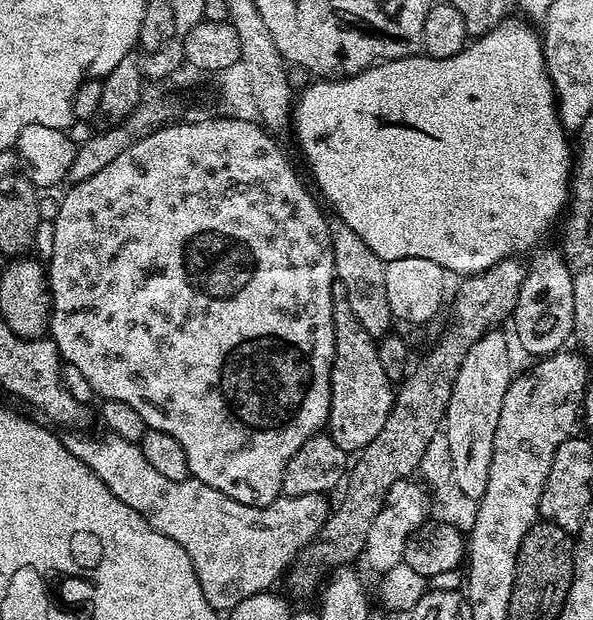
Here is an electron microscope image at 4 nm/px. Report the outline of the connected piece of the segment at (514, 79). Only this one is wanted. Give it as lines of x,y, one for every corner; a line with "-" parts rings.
523,18
520,19
504,19
500,24
497,22
495,25
489,26
485,35
475,36
471,42
465,45
460,52
454,54
452,57
442,57
441,60
434,60
423,53
407,55
405,59
395,59
394,61
379,63
370,69
366,69
362,73
351,75
348,78
321,78
319,81
312,81
312,84
310,84
301,95
299,92
292,112
292,131
294,132
294,136
296,135
296,143
300,146
301,153
304,154
305,165
312,170
312,179
316,182
317,188
315,187
315,190
318,192
319,198
323,200
325,204
328,202
329,205
332,206
331,214
348,225
350,229
354,229
354,233
358,233
358,237
362,237
362,241
374,251
378,258
383,259
385,263
397,261
399,258
420,257
429,261
434,261
435,265
443,267
445,272
452,274
453,271
456,277
473,275
479,271
490,269
490,265
494,265
498,261
513,258
517,253
520,253
516,251
528,251
531,247
538,246
540,239
546,238
548,230
555,225
556,218
558,218
558,223
561,216
565,214
566,204
570,194
570,172
572,170
574,151
570,146
569,136
568,139
564,136
567,135
566,129
560,124
560,114
556,111
556,95
552,92
552,82
548,77
548,70
544,64
544,48
542,46
541,36
537,34
537,32
535,35
535,33
527,27
529,24
525,22

